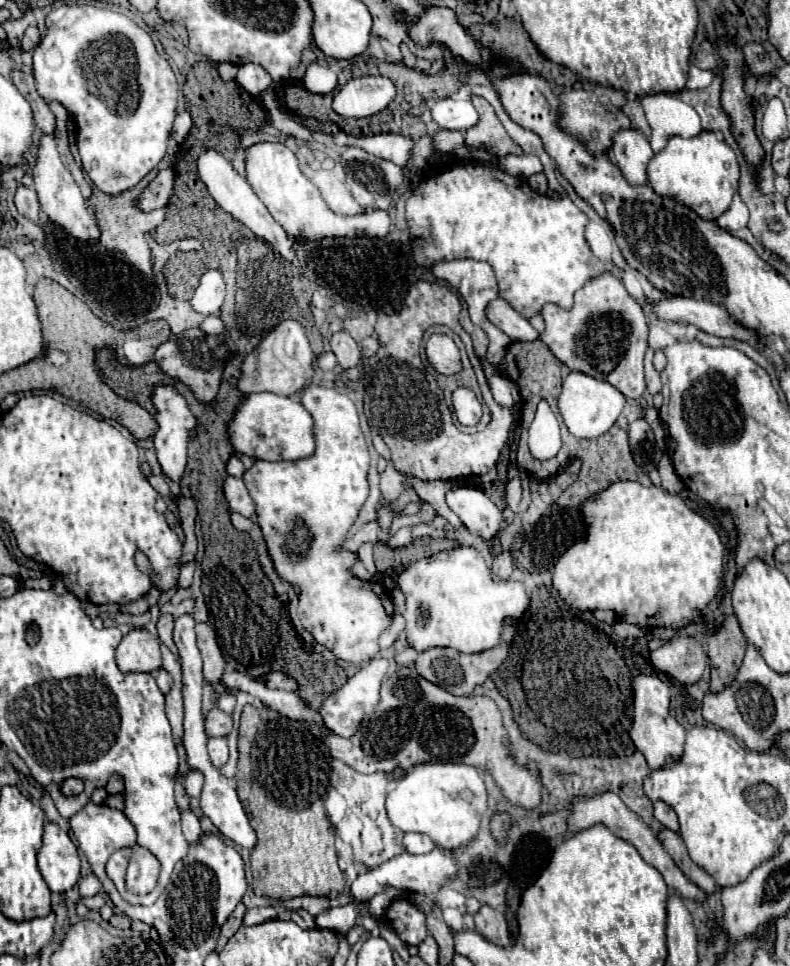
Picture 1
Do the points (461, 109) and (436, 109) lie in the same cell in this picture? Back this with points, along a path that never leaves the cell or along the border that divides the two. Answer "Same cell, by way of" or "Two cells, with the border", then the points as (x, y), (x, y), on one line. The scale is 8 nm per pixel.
Same cell, by way of (446, 104)

